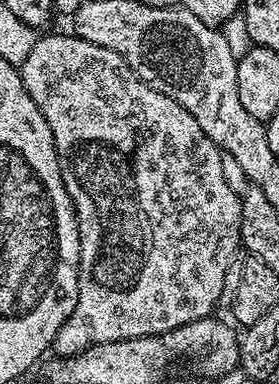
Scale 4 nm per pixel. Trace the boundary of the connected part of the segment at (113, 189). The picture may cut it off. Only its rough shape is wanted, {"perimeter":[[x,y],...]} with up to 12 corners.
{"perimeter":[[75,34],[20,77],[80,234],[51,351],[211,317],[241,193],[190,110]]}

